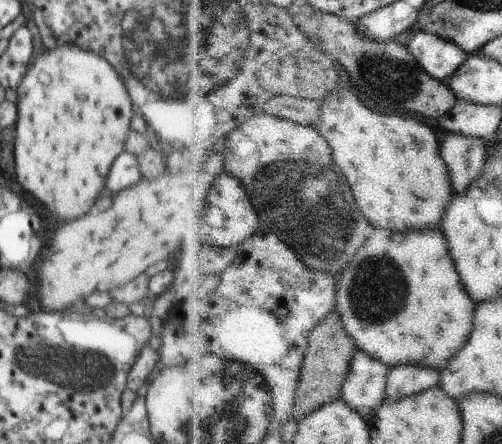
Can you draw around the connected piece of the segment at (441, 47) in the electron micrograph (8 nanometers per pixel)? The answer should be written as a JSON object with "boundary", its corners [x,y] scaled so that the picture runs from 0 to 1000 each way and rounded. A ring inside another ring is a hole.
{"boundary":[[[837,70],[811,101],[839,149],[894,194],[902,171],[936,131],[912,97],[863,72]]]}

